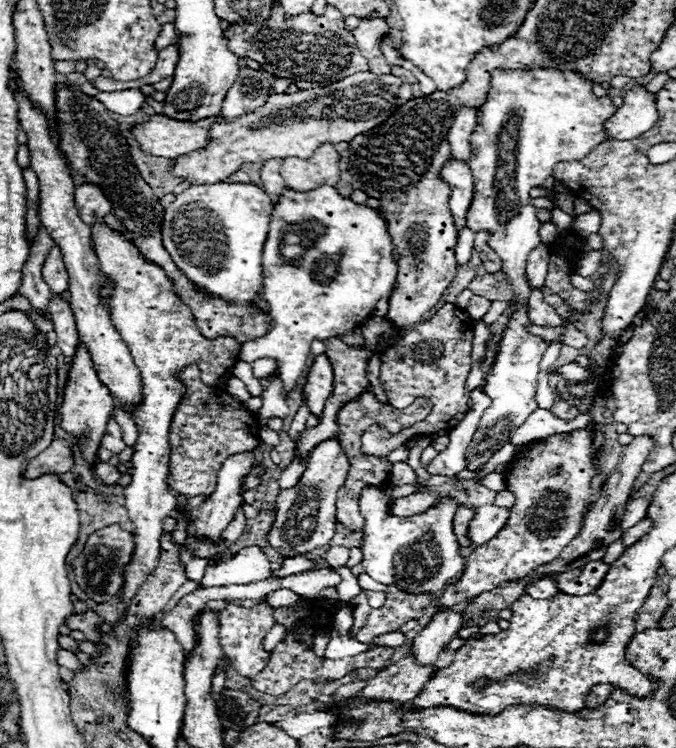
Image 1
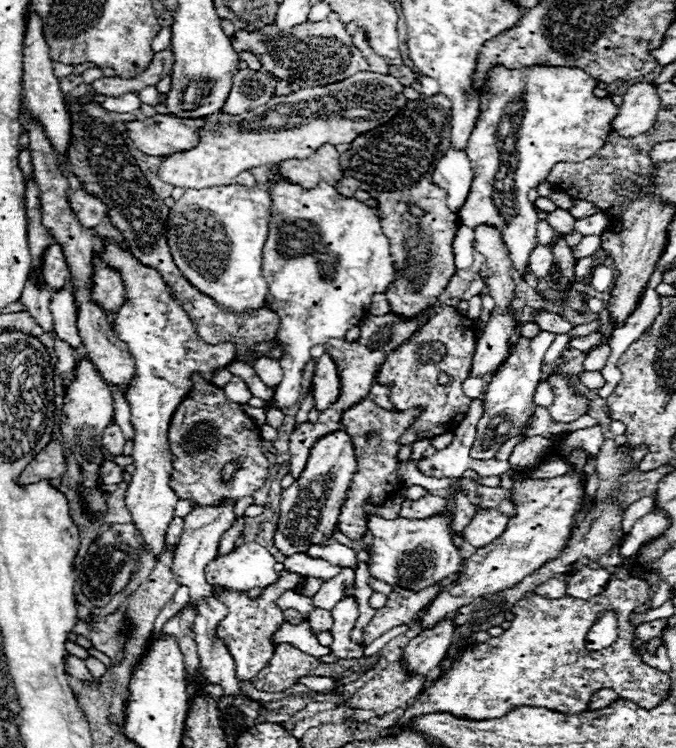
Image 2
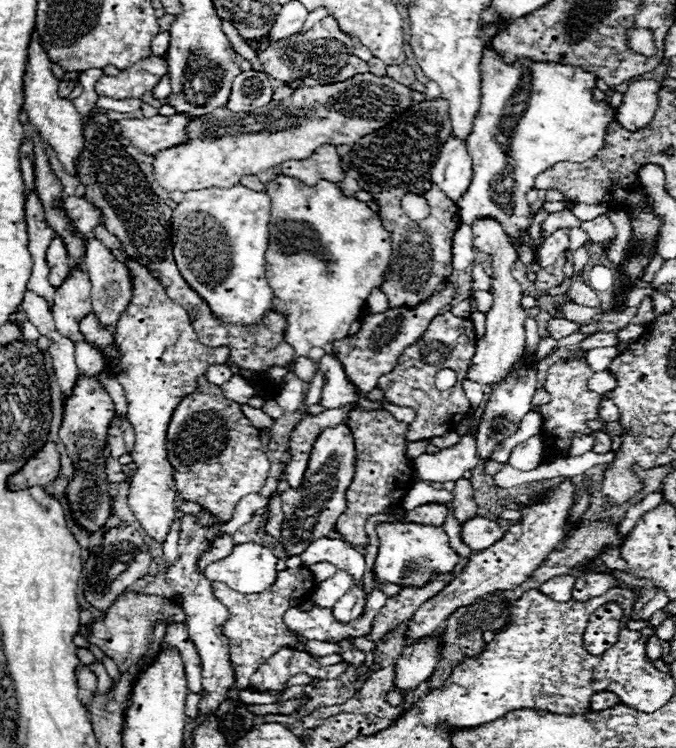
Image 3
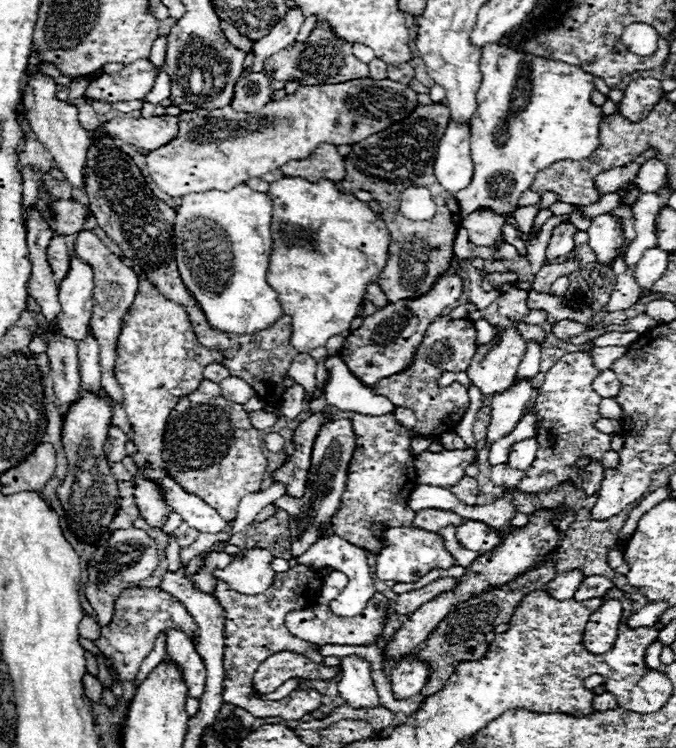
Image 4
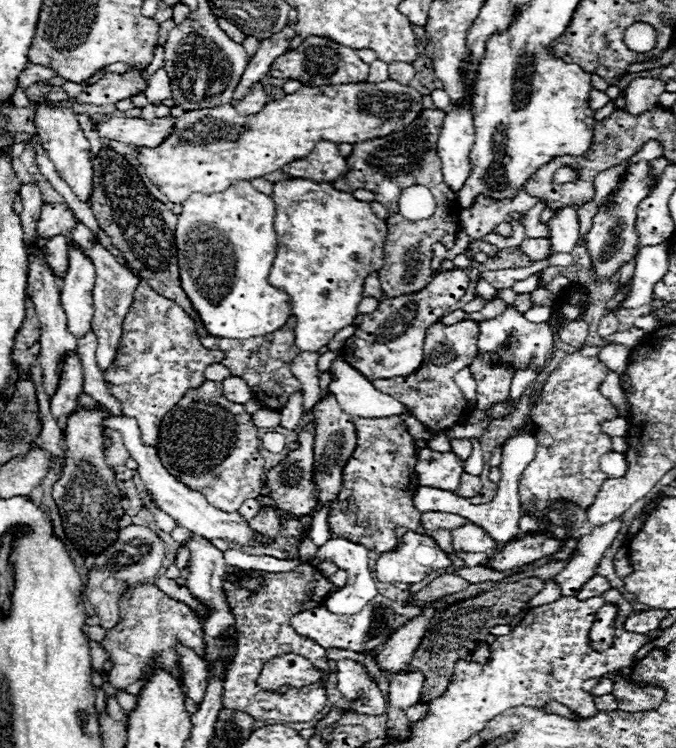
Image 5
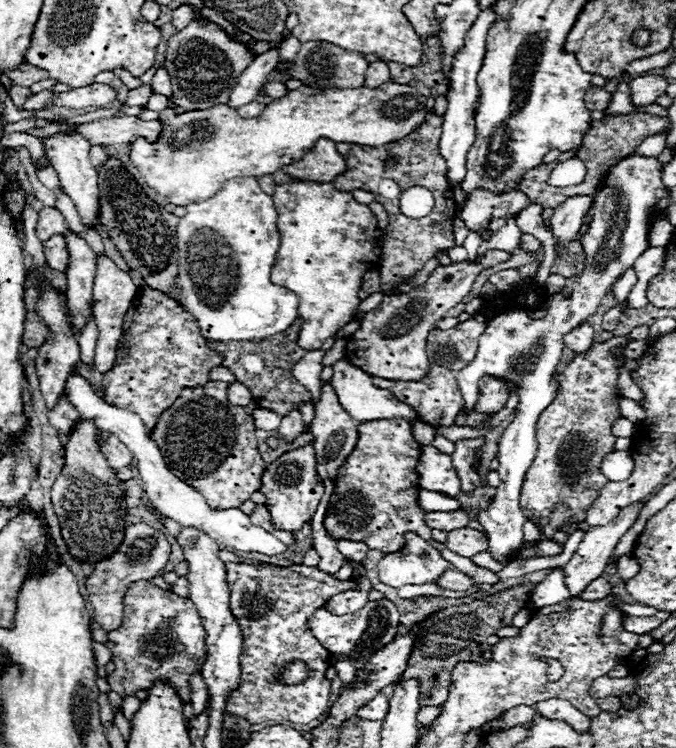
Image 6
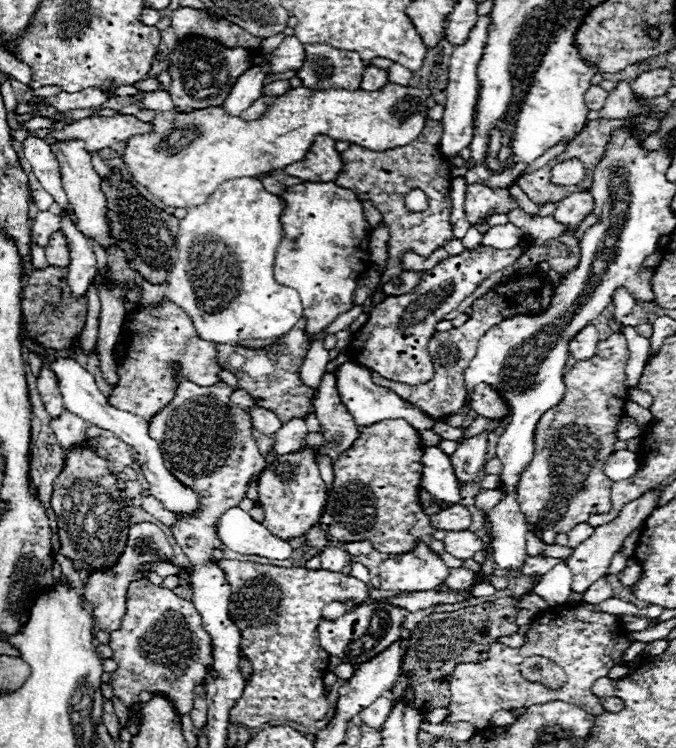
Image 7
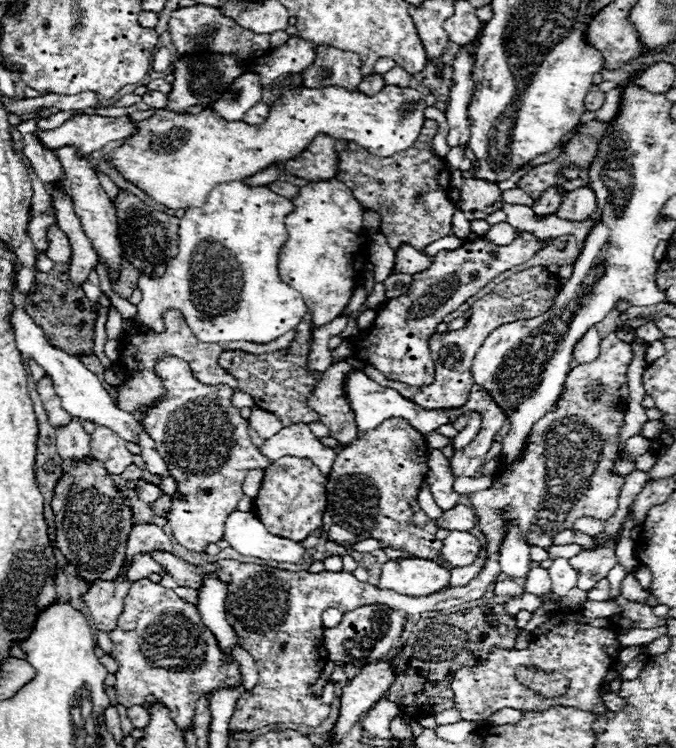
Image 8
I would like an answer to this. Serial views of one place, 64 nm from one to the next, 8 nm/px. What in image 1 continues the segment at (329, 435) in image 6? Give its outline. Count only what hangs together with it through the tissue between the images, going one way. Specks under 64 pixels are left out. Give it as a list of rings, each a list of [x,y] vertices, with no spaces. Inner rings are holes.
[[[328,438],[320,442],[308,458],[306,470],[294,488],[280,490],[276,500],[276,520],[268,534],[268,542],[276,548],[284,558],[296,554],[308,554],[320,546],[326,546],[334,536],[336,528],[336,502],[338,492],[346,482],[350,470],[350,462],[346,452],[342,450],[338,438]]]

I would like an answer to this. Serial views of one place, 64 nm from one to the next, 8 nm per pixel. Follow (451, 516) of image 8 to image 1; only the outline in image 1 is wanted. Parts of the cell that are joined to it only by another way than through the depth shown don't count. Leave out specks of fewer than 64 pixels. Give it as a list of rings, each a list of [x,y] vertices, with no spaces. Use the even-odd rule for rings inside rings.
[[[416,492],[404,498],[398,498],[392,506],[392,514],[394,516],[414,516],[414,514],[422,514],[428,508],[432,508],[436,504],[436,496],[426,494],[426,492]]]

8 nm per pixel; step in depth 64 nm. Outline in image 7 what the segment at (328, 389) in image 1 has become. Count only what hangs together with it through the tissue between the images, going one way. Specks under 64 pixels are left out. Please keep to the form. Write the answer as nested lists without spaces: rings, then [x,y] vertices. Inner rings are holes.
[[[344,362],[338,366],[336,376],[338,376],[338,392],[342,396],[342,402],[346,404],[348,412],[352,414],[352,418],[356,420],[358,426],[368,426],[368,424],[376,424],[376,422],[390,420],[390,418],[402,418],[402,420],[410,422],[416,430],[430,430],[434,424],[438,424],[438,420],[434,420],[432,416],[426,416],[420,408],[402,400],[396,392],[376,386],[370,378],[370,372],[366,368],[362,368],[360,364]]]

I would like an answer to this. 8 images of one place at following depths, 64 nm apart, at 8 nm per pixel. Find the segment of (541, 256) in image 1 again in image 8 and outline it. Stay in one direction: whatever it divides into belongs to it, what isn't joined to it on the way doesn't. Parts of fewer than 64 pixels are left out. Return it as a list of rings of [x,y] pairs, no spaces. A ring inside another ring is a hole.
[[[582,186],[566,194],[564,202],[558,208],[558,216],[564,220],[586,220],[592,212],[596,212],[596,194],[592,188]]]

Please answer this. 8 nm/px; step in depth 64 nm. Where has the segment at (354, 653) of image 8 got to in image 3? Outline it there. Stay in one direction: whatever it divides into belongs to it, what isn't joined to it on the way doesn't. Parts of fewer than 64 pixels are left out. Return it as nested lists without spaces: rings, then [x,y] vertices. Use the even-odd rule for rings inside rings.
[[[370,592],[368,594],[368,604],[358,616],[358,620],[352,622],[338,622],[330,608],[322,606],[312,606],[308,612],[300,608],[290,608],[284,614],[284,622],[288,630],[296,636],[304,636],[306,640],[320,640],[320,642],[340,642],[340,640],[354,640],[358,636],[366,638],[372,630],[372,622],[380,608],[384,608],[388,596],[384,592]]]

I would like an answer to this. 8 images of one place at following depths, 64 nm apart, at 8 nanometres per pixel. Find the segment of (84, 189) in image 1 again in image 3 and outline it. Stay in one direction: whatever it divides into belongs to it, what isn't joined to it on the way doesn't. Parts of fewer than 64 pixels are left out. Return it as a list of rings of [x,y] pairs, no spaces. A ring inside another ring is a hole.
[[[64,196],[62,198],[62,208],[76,226],[80,234],[92,232],[100,222],[98,222],[98,210],[86,200],[86,198],[76,198],[76,196]]]

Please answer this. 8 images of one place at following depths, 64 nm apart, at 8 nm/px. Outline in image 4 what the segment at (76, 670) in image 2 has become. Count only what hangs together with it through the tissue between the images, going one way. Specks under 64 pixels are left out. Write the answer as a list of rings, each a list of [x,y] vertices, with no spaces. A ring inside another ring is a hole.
[[[86,674],[84,676],[84,686],[86,686],[86,692],[88,692],[92,702],[98,702],[102,698],[102,686],[100,686],[100,682],[94,676]]]

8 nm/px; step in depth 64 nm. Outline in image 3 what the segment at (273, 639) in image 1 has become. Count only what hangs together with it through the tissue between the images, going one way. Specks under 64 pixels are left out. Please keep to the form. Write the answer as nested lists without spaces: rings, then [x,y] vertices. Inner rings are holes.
[[[302,640],[306,644],[306,648],[310,652],[314,652],[314,656],[323,657],[331,654],[338,654],[340,652],[340,647],[336,643],[329,642],[308,642],[308,640]]]

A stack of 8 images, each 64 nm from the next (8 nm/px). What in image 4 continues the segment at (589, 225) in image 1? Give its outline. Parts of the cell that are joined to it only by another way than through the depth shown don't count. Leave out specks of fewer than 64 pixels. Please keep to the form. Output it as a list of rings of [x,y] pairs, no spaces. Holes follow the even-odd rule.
[[[602,214],[592,220],[588,228],[588,246],[594,250],[596,260],[604,266],[610,266],[618,256],[618,248],[624,244],[622,220],[612,214]]]

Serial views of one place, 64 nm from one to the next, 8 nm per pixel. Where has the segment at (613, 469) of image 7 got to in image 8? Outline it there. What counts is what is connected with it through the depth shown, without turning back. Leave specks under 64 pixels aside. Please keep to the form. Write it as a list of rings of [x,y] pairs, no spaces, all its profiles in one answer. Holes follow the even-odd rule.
[[[621,451],[614,465],[614,474],[626,476],[634,470],[636,470],[635,462],[624,451]]]

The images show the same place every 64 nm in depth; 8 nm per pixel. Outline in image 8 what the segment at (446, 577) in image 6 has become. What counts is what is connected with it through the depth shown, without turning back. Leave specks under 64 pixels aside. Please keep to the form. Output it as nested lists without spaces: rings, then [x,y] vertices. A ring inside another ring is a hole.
[[[484,546],[482,552],[478,554],[478,560],[474,564],[464,566],[460,570],[450,570],[450,586],[466,586],[474,576],[478,576],[478,572],[482,570],[482,566],[486,562],[486,554],[488,554],[488,550]]]

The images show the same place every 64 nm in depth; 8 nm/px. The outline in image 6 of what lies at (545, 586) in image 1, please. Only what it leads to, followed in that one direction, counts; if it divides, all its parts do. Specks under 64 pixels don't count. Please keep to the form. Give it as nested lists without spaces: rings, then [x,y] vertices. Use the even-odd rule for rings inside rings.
[[[640,502],[626,506],[610,524],[606,524],[606,526],[594,526],[594,528],[584,536],[584,540],[580,542],[580,546],[578,546],[578,550],[574,552],[572,560],[564,566],[564,572],[566,572],[566,588],[570,590],[572,596],[580,596],[580,594],[584,592],[584,588],[590,584],[590,580],[596,580],[596,578],[602,576],[602,572],[606,570],[606,564],[608,564],[608,560],[610,560],[612,550],[616,548],[616,544],[620,542],[620,538],[628,532],[628,528],[636,522],[636,518],[638,518],[642,506],[644,506],[644,504],[640,504]]]

